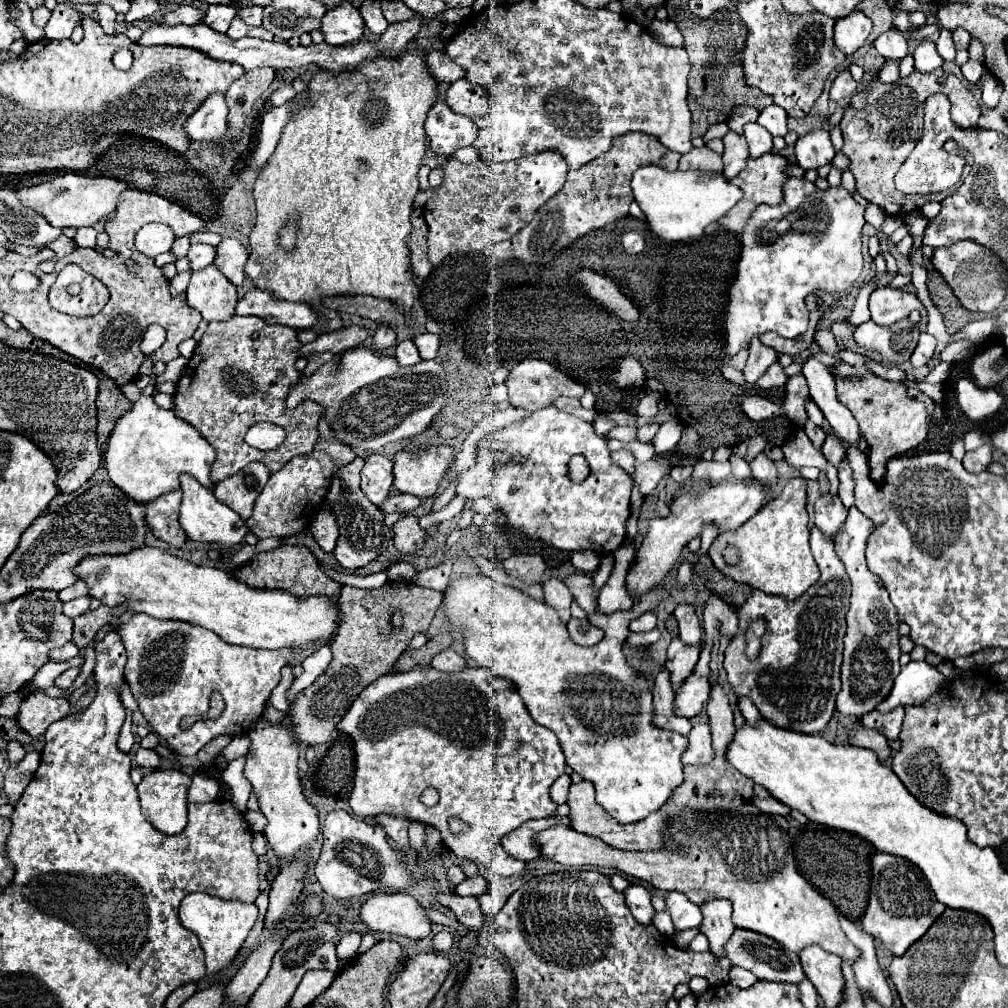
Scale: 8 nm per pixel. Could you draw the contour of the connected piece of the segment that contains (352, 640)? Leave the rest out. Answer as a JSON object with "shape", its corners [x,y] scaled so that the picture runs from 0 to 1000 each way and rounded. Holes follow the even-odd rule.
{"shape":[[[384,577],[372,585],[340,581],[336,589],[340,615],[336,619],[332,635],[328,637],[330,655],[326,663],[307,683],[299,687],[299,690],[287,704],[293,732],[305,740],[320,738],[328,730],[340,708],[346,704],[354,688],[376,671],[388,667],[390,657],[406,641],[412,629],[424,627],[438,599],[438,593],[438,587],[418,583],[410,577]],[[394,603],[400,607],[400,623],[390,627],[384,615]]]}

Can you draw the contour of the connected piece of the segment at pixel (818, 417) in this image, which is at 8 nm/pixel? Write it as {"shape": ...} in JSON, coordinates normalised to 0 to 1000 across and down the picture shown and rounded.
{"shape":[[[801,397],[799,399],[799,407],[801,407],[801,413],[803,413],[803,417],[807,417],[811,423],[814,423],[816,421],[816,409],[811,405],[811,401],[807,399],[807,397]]]}

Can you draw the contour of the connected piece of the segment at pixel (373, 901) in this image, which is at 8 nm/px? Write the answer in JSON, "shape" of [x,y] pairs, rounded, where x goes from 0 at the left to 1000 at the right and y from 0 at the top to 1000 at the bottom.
{"shape":[[[400,885],[370,887],[358,901],[358,913],[368,923],[394,925],[410,933],[428,927],[428,913],[422,909],[422,901]]]}

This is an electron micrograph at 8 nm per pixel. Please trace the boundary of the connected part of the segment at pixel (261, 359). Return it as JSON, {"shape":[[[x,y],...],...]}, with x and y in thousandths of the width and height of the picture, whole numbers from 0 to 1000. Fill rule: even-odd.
{"shape":[[[231,313],[225,319],[207,319],[207,325],[203,327],[201,335],[195,339],[195,345],[182,369],[182,373],[176,379],[176,389],[172,391],[172,409],[188,419],[193,427],[199,429],[199,433],[213,444],[215,458],[211,460],[211,478],[219,478],[233,468],[237,468],[241,462],[245,462],[251,456],[261,458],[269,468],[275,468],[281,460],[285,460],[291,452],[307,450],[314,438],[314,421],[318,417],[320,405],[311,399],[303,399],[295,403],[291,409],[283,409],[283,389],[287,389],[287,381],[299,373],[299,369],[293,367],[293,357],[297,355],[299,339],[295,337],[295,327],[279,321],[263,321],[263,317],[255,313]],[[257,329],[257,335],[251,337],[249,331]],[[255,419],[269,419],[279,423],[285,429],[283,438],[273,446],[253,446],[243,438],[245,427]]]}

